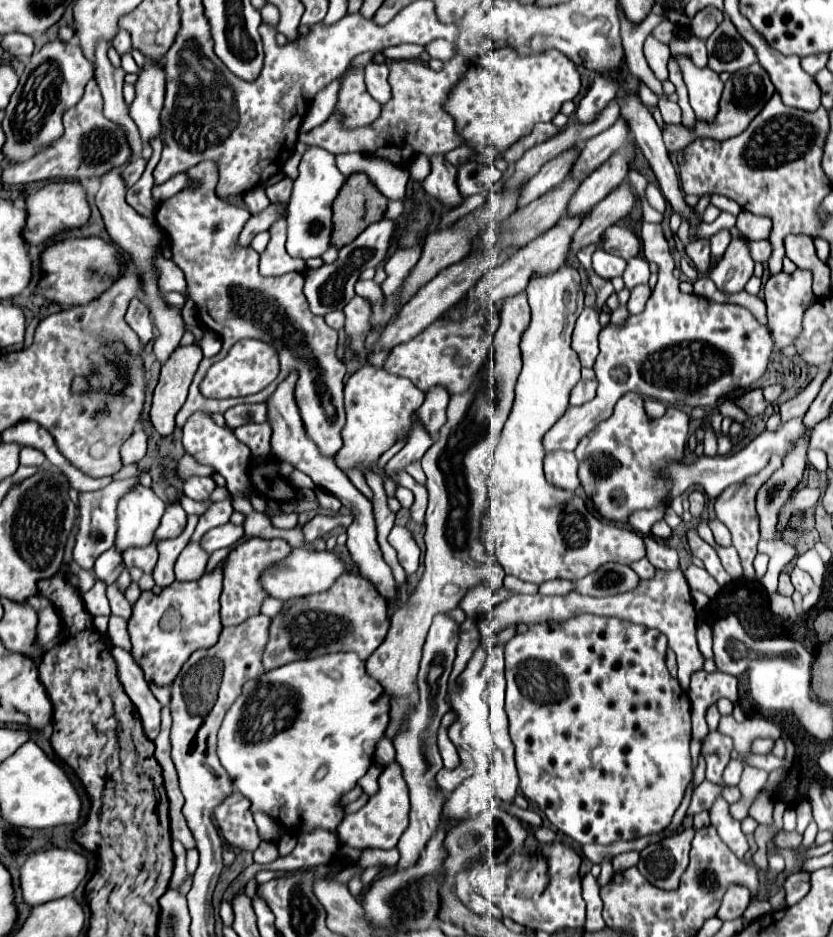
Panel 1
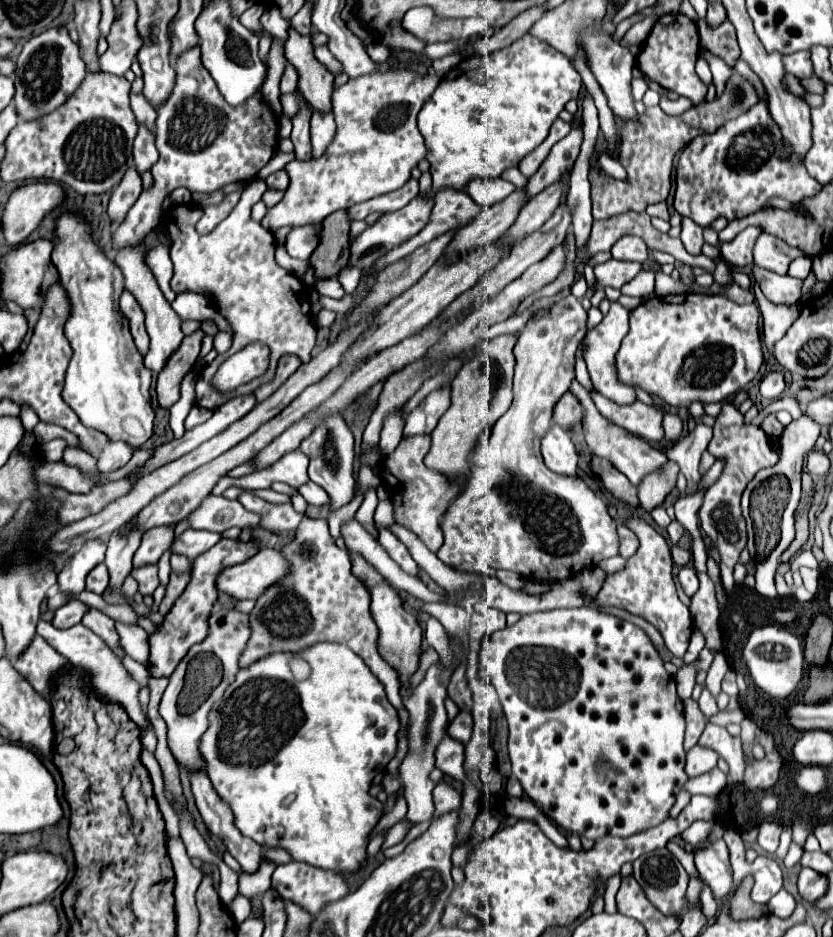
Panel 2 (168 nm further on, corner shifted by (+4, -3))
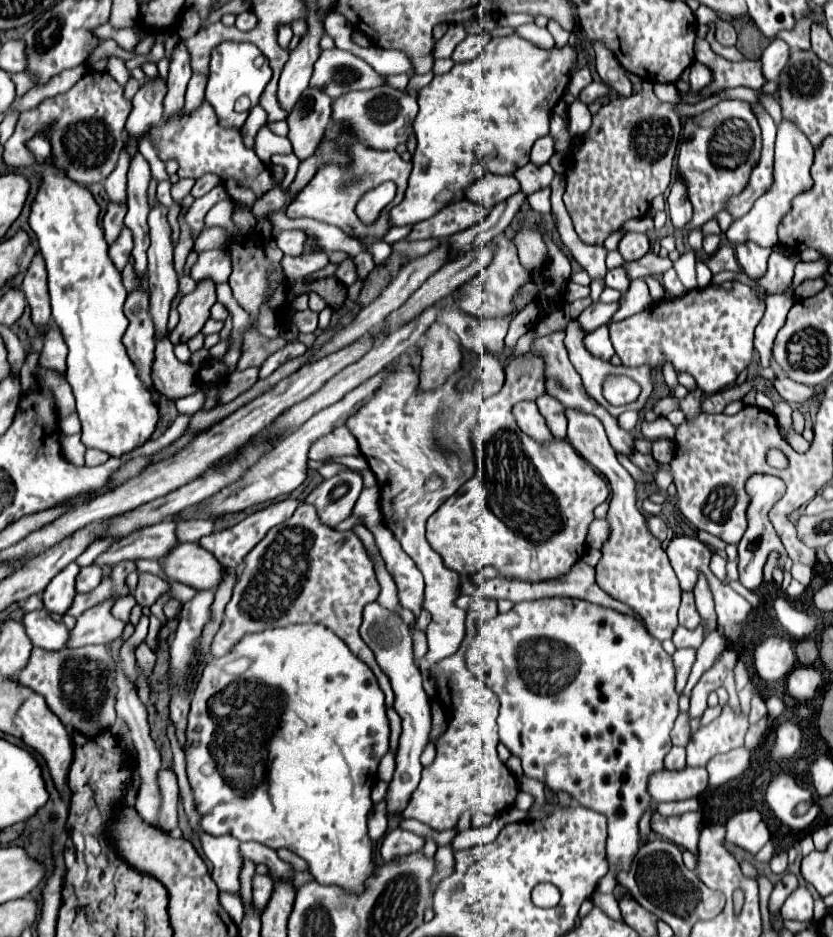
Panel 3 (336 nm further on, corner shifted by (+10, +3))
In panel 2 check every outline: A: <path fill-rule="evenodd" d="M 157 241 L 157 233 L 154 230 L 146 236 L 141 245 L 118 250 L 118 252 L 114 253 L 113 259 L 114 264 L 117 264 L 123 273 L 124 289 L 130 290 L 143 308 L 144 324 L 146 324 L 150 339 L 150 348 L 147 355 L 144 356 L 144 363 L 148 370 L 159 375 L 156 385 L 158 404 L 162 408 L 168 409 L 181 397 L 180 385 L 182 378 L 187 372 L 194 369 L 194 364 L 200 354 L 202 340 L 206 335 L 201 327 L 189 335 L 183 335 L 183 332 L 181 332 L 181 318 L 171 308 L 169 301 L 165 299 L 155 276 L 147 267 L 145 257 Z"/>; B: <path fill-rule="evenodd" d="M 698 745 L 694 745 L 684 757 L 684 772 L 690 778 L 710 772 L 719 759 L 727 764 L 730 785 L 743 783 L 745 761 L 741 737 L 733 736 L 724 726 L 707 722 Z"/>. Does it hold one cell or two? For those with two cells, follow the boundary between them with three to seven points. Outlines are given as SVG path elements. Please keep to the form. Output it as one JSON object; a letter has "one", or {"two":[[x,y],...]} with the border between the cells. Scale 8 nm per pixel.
{"A":{"two":[[184,335],[171,355],[159,374]]},"B":{"two":[[698,746],[708,747],[720,758]]}}

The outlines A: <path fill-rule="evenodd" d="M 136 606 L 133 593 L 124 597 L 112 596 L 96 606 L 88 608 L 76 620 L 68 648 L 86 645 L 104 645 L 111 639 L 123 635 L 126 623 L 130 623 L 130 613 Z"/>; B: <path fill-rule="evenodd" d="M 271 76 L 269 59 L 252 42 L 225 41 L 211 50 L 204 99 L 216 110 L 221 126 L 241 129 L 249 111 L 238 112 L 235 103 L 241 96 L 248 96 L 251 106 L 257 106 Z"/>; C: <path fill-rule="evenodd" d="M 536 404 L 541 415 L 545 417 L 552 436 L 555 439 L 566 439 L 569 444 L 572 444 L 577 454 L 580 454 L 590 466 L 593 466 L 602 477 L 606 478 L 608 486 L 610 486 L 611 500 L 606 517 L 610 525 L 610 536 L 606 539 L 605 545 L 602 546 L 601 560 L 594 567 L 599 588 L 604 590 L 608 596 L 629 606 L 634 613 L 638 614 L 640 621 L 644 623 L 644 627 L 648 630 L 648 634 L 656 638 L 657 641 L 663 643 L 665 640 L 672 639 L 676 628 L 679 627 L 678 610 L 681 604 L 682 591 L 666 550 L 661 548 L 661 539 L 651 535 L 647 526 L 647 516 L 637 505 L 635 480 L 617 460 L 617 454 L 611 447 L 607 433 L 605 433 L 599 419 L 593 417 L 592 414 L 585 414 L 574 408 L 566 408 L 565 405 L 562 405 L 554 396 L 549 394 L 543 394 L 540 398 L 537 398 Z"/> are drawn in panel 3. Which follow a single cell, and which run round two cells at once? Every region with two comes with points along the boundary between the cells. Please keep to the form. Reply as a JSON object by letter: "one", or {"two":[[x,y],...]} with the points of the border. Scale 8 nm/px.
{"A":{"two":[[118,597],[111,608],[111,612],[126,622]]},"B":"one","C":{"two":[[566,408],[567,423],[566,438]]}}

